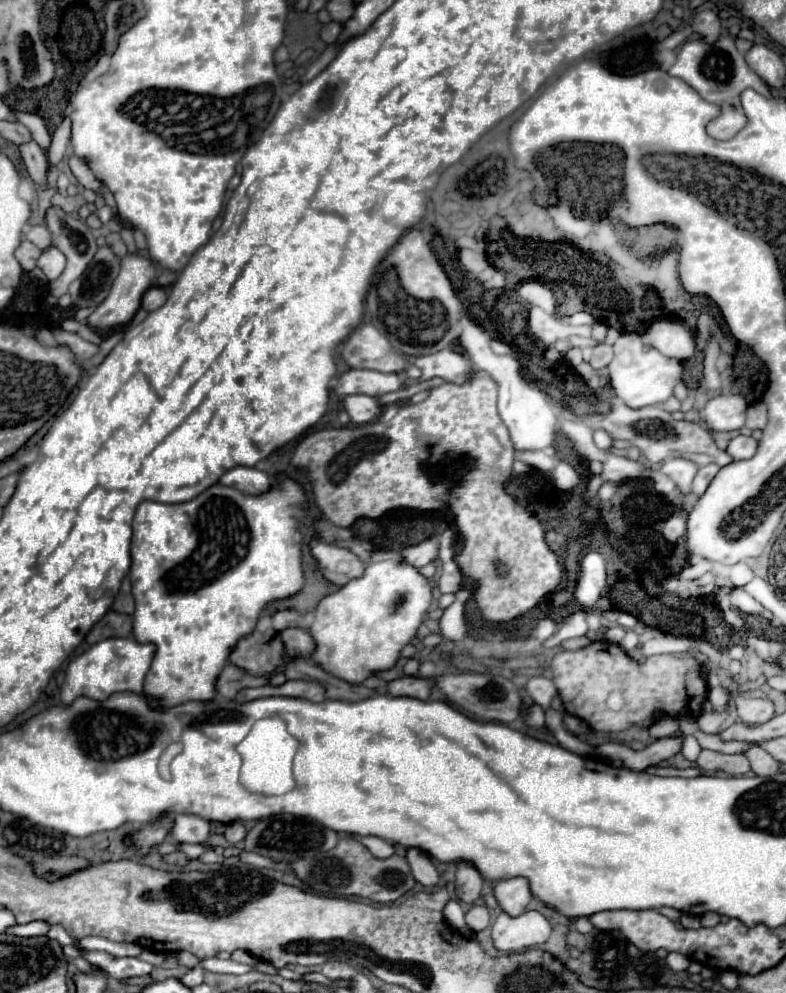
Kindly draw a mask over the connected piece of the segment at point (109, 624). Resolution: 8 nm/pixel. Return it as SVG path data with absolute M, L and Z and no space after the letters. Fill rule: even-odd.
M109 610L87 634L89 644L103 642L105 638L129 638L131 636L131 616Z

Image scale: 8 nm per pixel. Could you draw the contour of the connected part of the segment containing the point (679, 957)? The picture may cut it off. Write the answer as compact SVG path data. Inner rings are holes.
M669 952L669 956L665 960L667 960L667 966L677 972L687 970L687 966L689 966L689 958L685 958L683 954L677 954L677 952Z

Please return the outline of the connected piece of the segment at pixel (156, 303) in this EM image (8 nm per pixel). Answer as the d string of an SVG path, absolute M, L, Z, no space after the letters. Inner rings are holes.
M151 286L151 288L145 292L141 306L143 306L147 312L151 312L151 310L157 310L159 306L163 306L165 300L167 300L167 290L161 288L161 286Z

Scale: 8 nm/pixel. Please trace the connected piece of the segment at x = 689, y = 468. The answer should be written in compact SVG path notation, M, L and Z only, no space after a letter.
M669 458L661 464L661 472L665 476L669 476L683 494L687 494L691 490L691 482L693 482L697 470L699 470L699 466L685 458Z

